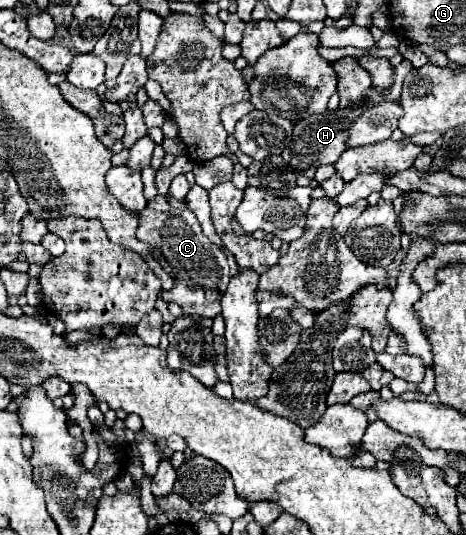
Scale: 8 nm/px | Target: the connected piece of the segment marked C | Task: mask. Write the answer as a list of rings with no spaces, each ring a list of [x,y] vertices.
[[[186,201],[184,209],[172,207],[170,211],[152,211],[144,209],[140,211],[140,227],[136,237],[144,243],[158,245],[164,259],[170,267],[164,267],[174,277],[174,289],[168,291],[166,301],[180,303],[186,315],[200,315],[200,317],[216,317],[220,315],[220,297],[224,295],[224,289],[230,281],[228,263],[224,251],[214,245],[200,229],[200,223],[196,215],[188,209]]]

